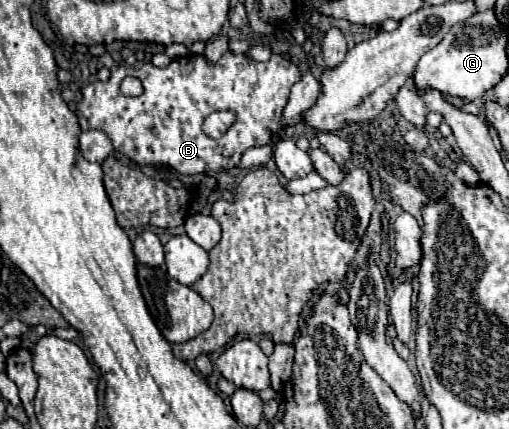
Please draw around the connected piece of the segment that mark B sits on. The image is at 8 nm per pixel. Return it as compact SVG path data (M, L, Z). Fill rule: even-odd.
M230 50L218 62L210 62L206 56L186 56L172 60L166 68L152 64L142 68L118 66L108 82L96 80L82 90L76 116L82 130L96 128L106 132L114 148L138 164L164 166L178 174L232 170L248 148L266 146L274 138L290 88L298 80L298 66L278 54L272 54L268 62L256 62ZM126 76L142 82L144 92L140 96L124 96L120 92L120 82ZM218 110L232 110L236 122L222 138L212 140L202 132L202 122Z

